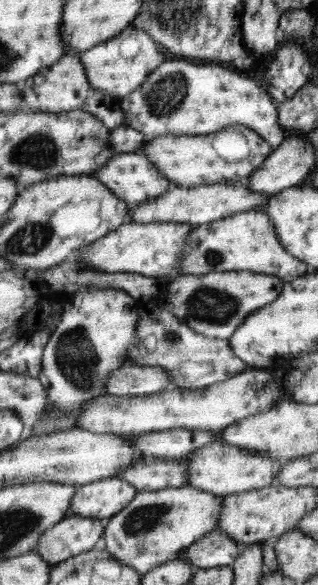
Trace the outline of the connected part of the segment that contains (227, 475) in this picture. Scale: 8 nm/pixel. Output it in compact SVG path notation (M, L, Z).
M222 441L196 449L196 452L188 454L181 462L188 465L188 476L186 476L188 486L222 497L272 485L276 482L276 474L280 472L280 465L282 465L278 459L248 453L244 449L238 449Z

